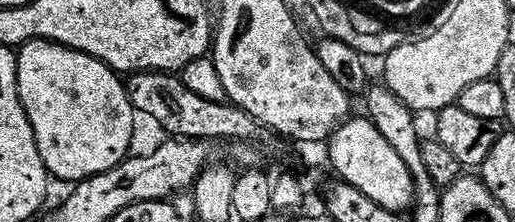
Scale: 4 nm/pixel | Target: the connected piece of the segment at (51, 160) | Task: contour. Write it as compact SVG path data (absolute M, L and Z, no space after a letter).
M31 40L21 45L16 55L18 97L30 119L40 158L53 179L55 176L58 180L71 182L86 180L89 176L114 168L126 159L131 151L130 139L134 136L136 111L129 102L126 85L119 73L95 56L65 48L63 44L53 44L50 40Z

